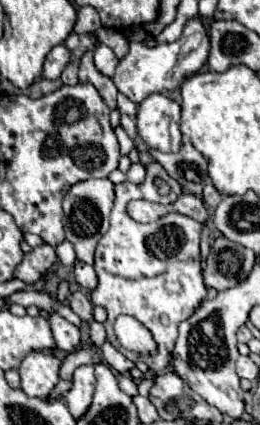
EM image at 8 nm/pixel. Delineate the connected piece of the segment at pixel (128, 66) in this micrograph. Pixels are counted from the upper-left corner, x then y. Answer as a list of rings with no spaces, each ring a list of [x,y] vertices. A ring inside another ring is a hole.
[[[200,16],[190,18],[184,26],[182,36],[176,42],[154,44],[154,46],[148,46],[146,42],[130,42],[130,50],[124,58],[120,58],[120,62],[116,66],[116,72],[112,76],[112,82],[116,84],[118,92],[122,92],[128,100],[132,100],[134,104],[140,104],[148,94],[162,92],[162,88],[164,90],[178,88],[188,76],[196,74],[204,66],[204,62],[208,58],[208,52],[210,52],[210,40],[208,40],[208,32],[202,24],[202,18]],[[190,38],[196,38],[196,44],[194,44],[192,50],[182,54],[180,50]]]

